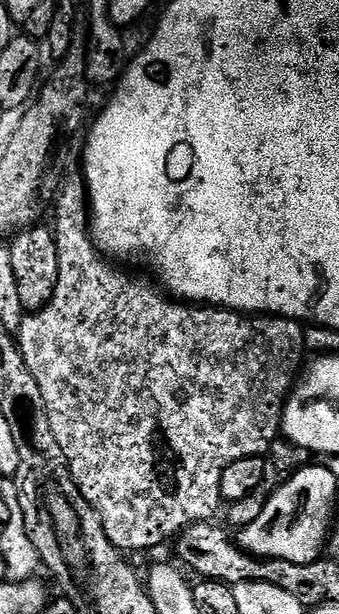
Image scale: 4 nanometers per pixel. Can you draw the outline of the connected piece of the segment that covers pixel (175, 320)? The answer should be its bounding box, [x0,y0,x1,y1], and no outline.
[18,177,306,552]

